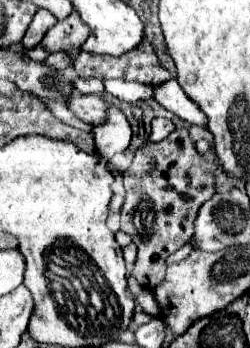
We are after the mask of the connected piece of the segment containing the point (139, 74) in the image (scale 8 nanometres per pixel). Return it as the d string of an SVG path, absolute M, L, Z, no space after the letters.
M142 40L136 48L122 56L100 56L90 52L80 52L74 58L74 70L80 78L124 78L134 80L150 86L158 86L170 78L174 78L170 72L166 72L152 52L152 44L148 40Z

